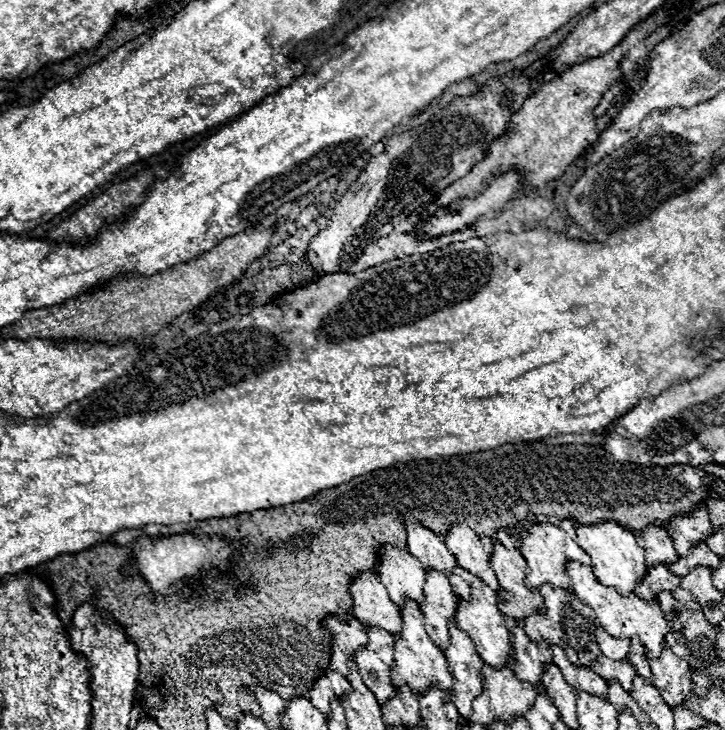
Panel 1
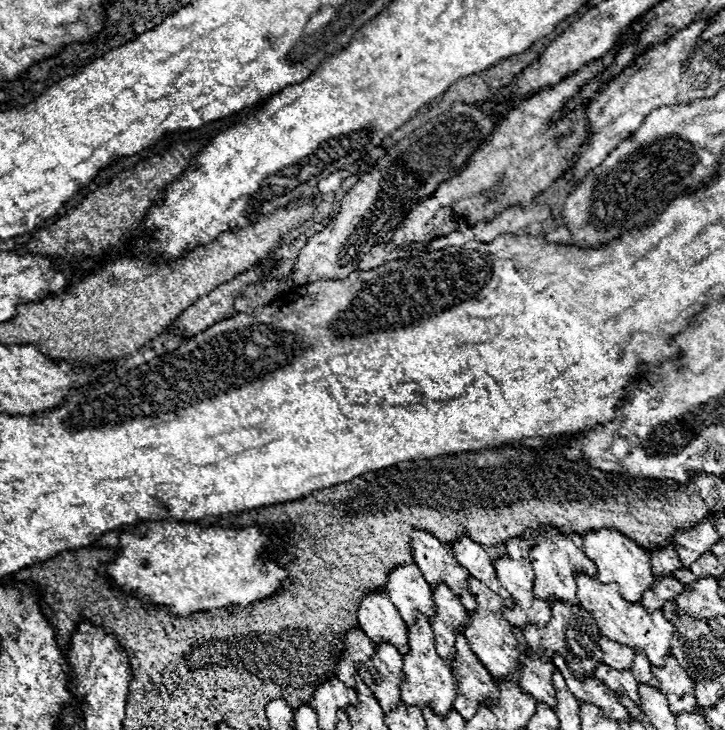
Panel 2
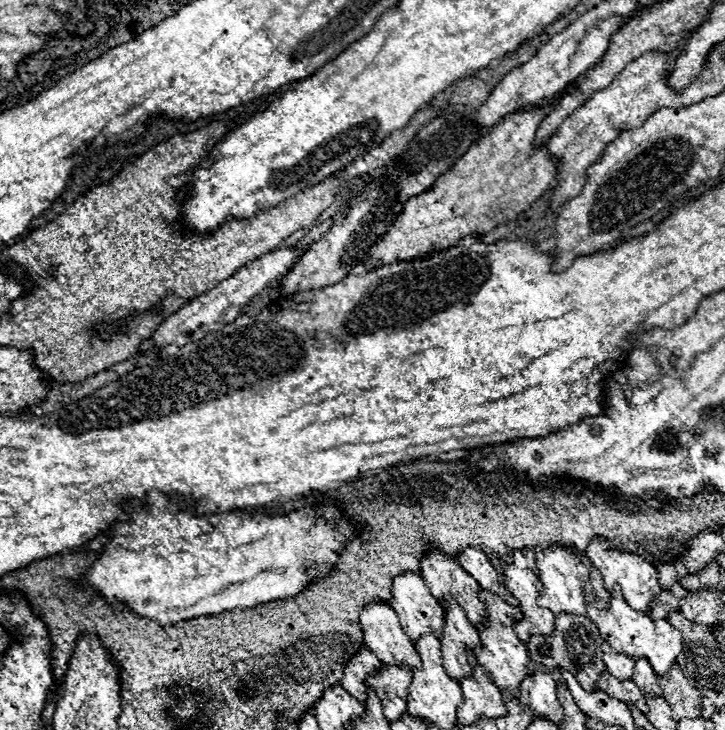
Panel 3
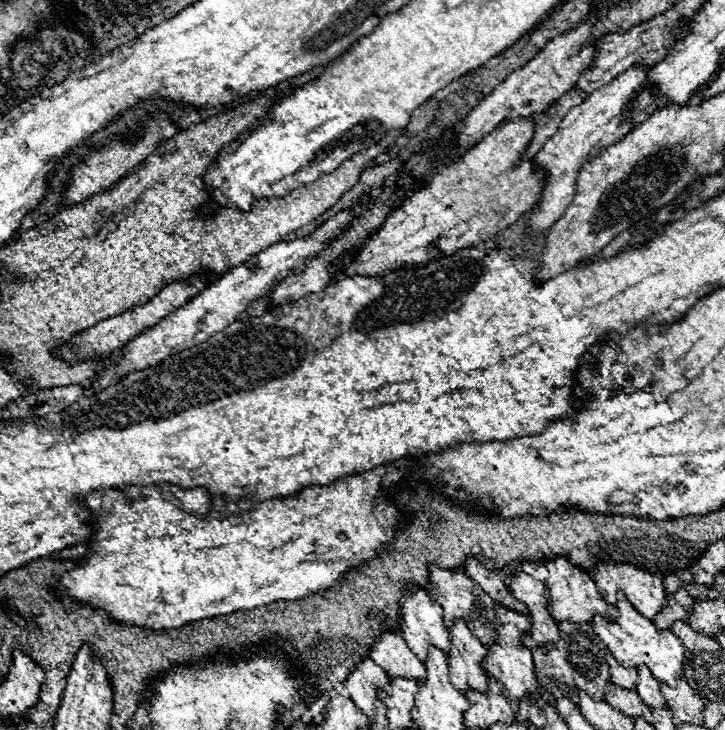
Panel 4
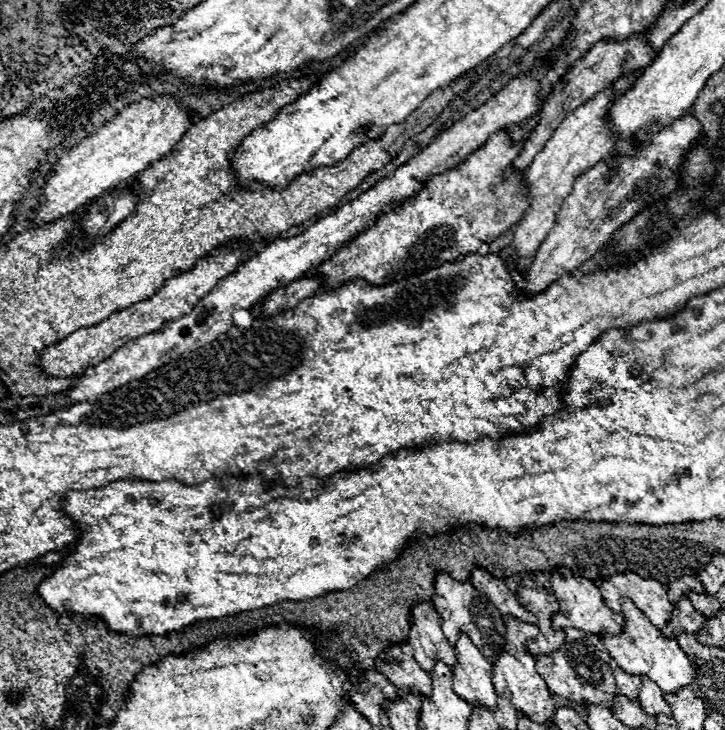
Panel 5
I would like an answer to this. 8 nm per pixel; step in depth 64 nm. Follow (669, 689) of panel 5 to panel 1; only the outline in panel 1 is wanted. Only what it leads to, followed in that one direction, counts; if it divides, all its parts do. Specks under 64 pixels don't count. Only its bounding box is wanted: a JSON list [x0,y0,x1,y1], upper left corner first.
[568,562,672,658]

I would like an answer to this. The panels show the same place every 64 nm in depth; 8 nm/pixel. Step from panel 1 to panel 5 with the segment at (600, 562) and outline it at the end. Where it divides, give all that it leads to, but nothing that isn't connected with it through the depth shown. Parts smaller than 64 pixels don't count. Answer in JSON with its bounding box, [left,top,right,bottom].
[600,572,674,628]

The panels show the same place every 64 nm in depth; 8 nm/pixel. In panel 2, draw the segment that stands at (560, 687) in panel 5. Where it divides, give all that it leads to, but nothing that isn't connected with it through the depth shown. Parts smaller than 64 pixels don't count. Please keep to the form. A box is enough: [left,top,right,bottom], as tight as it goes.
[524,604,602,676]

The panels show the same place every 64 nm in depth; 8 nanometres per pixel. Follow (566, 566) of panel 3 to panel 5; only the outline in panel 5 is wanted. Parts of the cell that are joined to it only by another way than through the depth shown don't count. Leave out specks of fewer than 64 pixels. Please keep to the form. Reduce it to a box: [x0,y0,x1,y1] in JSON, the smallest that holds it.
[550,568,624,638]

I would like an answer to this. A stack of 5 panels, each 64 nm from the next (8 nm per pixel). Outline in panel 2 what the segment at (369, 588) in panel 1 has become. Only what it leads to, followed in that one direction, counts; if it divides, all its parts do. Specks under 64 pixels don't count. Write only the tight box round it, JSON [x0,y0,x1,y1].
[358,592,408,656]

